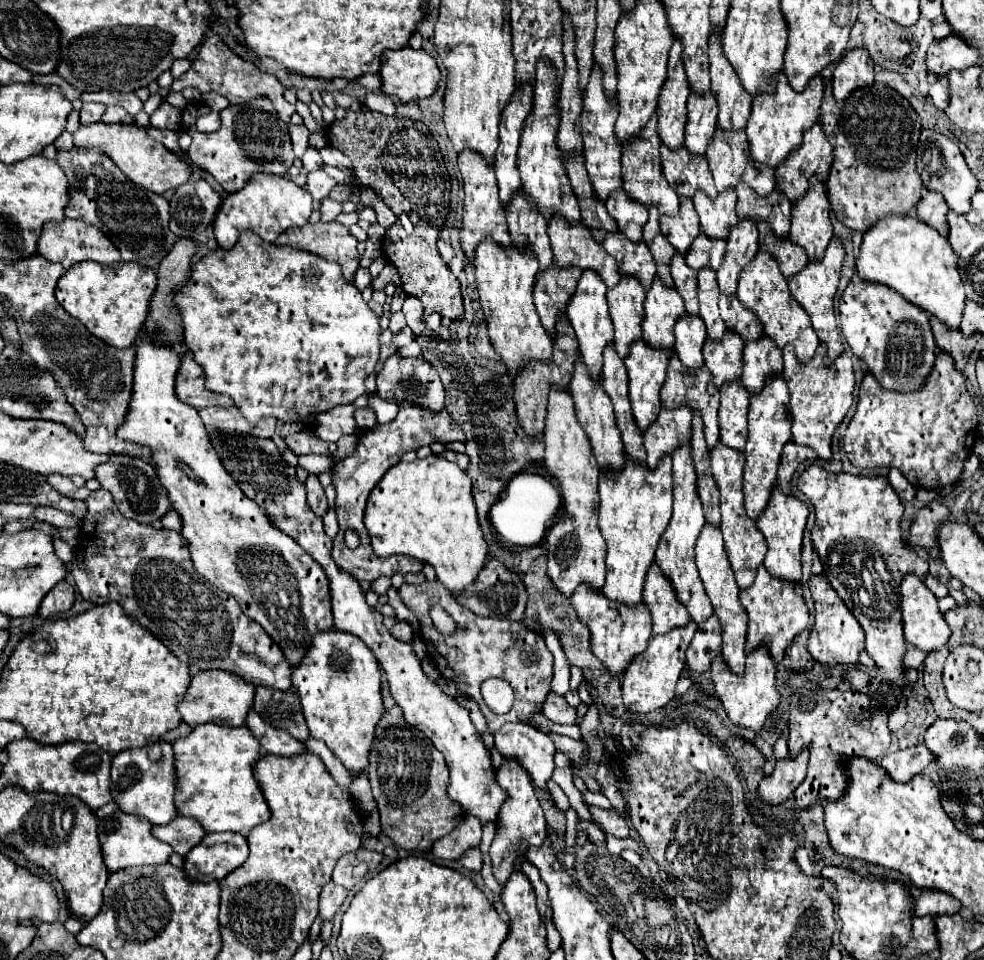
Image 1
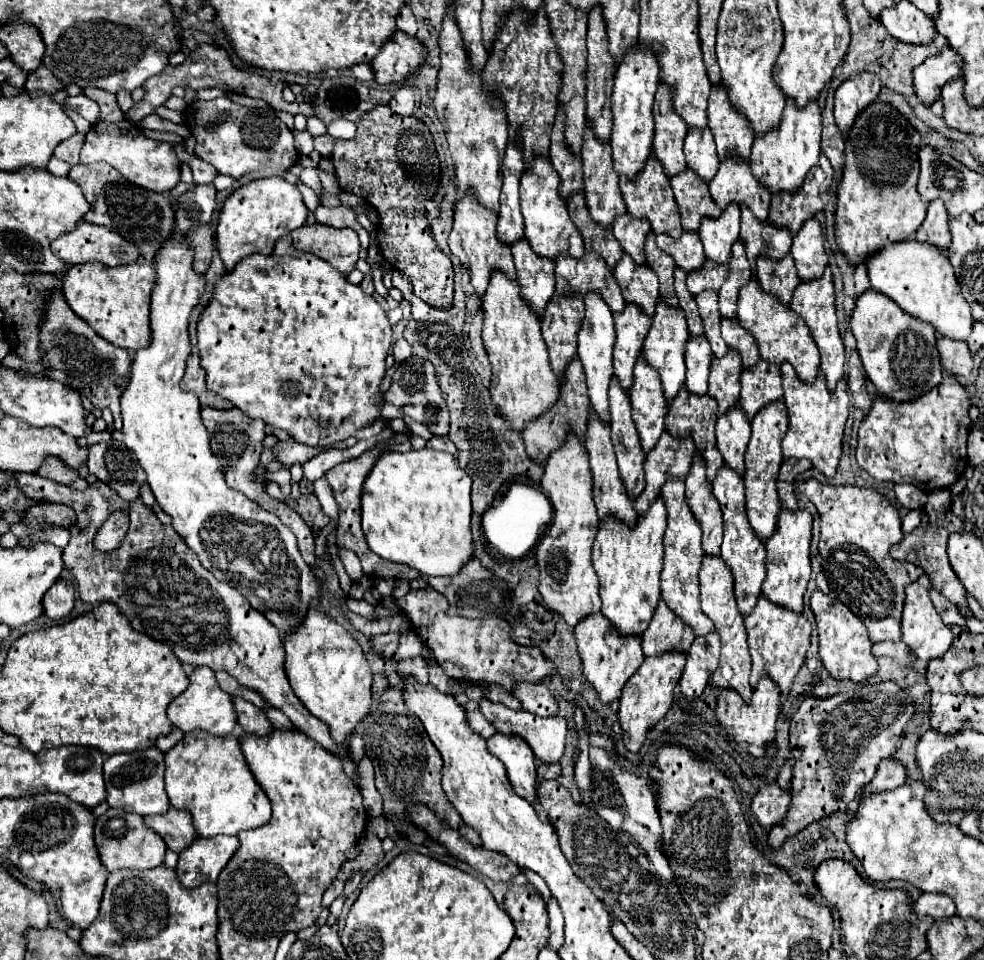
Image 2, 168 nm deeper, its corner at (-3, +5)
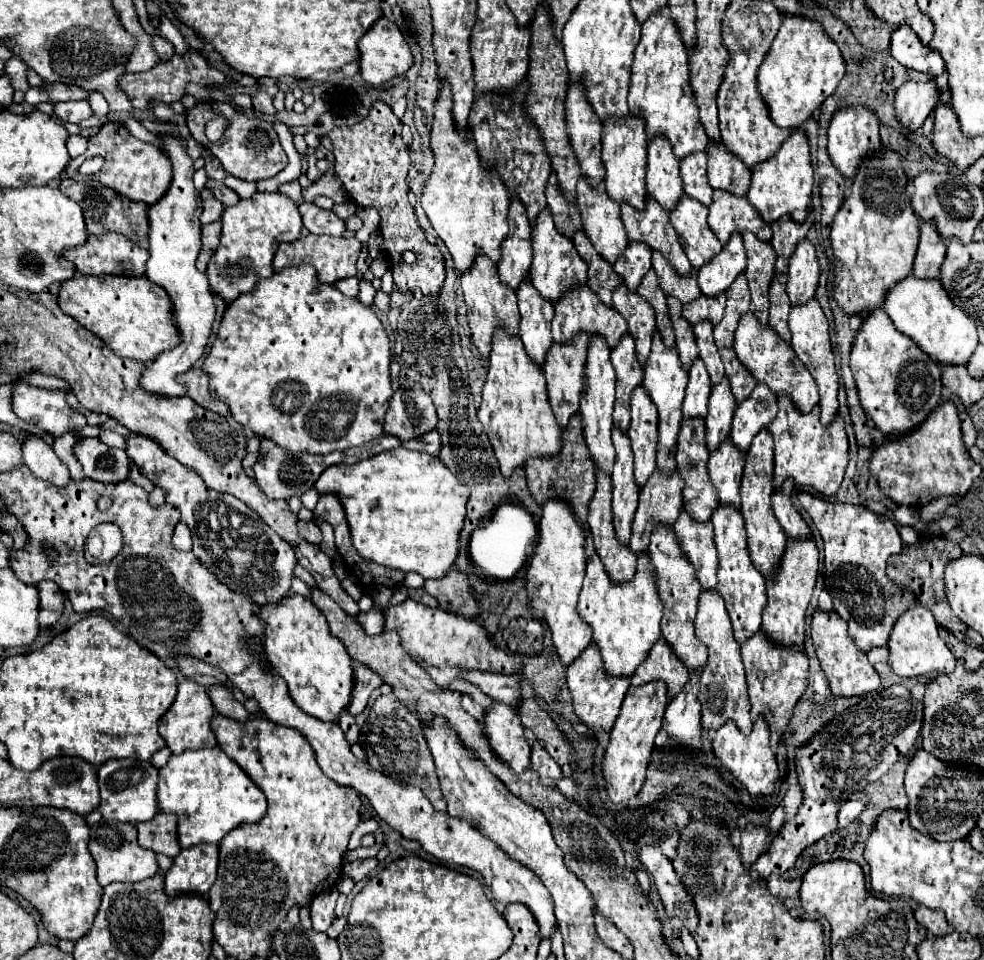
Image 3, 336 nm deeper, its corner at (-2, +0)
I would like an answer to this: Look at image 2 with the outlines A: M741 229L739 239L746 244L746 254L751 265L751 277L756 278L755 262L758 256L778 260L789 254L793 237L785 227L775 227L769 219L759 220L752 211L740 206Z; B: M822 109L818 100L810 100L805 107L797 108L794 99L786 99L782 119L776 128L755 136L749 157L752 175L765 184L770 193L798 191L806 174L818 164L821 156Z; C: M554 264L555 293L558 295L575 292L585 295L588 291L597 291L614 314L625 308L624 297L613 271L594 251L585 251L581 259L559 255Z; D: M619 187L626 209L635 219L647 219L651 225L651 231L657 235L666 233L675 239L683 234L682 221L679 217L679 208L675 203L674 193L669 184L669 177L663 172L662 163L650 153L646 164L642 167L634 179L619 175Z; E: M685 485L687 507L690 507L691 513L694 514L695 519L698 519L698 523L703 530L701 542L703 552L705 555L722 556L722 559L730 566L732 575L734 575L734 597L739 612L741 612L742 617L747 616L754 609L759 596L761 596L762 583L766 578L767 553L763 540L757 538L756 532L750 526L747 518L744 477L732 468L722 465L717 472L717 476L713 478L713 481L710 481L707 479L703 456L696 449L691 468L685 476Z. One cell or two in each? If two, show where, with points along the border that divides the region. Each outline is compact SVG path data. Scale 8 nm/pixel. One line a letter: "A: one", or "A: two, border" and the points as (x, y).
A: one
B: one
C: one
D: one
E: two, border (712, 481), (711, 492), (717, 500), (718, 507), (722, 513), (723, 532), (720, 554)

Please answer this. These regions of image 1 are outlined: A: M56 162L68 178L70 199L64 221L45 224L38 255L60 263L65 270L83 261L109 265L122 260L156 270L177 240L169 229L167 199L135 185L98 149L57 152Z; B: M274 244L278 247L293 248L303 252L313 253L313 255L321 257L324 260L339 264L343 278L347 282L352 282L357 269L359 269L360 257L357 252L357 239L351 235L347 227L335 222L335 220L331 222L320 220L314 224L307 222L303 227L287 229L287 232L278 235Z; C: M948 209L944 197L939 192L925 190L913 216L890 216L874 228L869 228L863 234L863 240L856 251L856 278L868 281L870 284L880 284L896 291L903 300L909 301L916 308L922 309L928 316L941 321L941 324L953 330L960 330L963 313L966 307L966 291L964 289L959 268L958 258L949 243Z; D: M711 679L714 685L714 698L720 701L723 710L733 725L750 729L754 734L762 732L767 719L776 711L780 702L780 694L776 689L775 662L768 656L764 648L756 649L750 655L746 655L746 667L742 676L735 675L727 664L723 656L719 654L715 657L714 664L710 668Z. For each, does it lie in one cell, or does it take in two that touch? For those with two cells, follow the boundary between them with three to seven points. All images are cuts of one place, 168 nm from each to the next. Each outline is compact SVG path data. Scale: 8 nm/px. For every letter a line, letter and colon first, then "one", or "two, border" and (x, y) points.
A: two, border (66, 218), (83, 220), (97, 227), (116, 247), (122, 259)
B: one
C: two, border (912, 216), (921, 223), (928, 224), (940, 235), (947, 238)
D: one

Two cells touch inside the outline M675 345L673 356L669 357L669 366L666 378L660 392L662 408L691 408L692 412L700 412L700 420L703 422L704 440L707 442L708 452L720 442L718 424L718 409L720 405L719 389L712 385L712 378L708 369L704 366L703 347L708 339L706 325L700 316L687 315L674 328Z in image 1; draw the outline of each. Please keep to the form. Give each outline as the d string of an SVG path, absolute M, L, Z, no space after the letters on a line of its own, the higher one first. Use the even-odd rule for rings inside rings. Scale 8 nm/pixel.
M687 315L674 328L675 345L673 355L676 355L684 369L688 372L698 372L704 366L703 347L708 339L706 325L700 316Z
M676 355L669 357L669 366L666 371L666 378L660 392L662 408L691 408L692 412L700 412L700 420L703 422L704 440L707 442L708 452L720 442L718 424L718 409L720 405L719 389L712 385L712 378L708 369L703 366L698 372L688 372L684 369L683 363Z

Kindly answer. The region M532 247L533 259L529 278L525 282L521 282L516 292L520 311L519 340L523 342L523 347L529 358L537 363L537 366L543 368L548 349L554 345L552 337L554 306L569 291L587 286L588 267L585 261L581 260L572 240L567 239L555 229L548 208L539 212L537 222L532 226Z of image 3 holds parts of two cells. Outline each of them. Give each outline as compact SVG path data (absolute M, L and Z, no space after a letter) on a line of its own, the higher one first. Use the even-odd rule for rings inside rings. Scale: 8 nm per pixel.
M549 209L539 212L537 222L532 226L533 259L530 266L529 278L534 289L537 289L544 301L556 306L569 291L587 286L588 267L577 253L572 240L567 239L555 229Z
M530 278L521 282L516 295L520 311L519 340L523 342L529 358L543 368L548 349L554 345L552 337L554 305L544 301L537 289L534 289Z

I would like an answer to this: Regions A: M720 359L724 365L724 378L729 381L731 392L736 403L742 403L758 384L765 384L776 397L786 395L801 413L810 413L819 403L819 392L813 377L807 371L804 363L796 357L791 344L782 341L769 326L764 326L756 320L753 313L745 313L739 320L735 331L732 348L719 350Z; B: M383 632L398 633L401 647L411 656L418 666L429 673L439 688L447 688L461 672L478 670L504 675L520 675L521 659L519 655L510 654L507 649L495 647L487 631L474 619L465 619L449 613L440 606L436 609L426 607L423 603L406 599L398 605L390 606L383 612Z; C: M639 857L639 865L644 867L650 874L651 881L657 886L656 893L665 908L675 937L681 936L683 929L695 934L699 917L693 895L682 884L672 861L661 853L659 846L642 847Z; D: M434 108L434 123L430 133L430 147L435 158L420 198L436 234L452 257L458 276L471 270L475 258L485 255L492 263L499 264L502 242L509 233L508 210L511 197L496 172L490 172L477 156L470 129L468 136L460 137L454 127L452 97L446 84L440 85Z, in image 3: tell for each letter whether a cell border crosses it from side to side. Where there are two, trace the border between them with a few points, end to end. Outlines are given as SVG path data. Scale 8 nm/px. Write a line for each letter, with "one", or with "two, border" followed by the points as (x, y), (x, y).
A: two, border (733, 348), (736, 358), (758, 383)
B: one
C: one
D: one

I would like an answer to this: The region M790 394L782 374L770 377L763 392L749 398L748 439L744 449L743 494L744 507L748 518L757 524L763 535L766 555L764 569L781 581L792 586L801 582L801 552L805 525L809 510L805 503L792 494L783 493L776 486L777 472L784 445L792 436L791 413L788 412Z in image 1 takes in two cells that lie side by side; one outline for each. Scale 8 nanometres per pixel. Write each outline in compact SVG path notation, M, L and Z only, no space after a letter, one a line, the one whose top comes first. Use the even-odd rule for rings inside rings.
M775 374L770 377L763 389L763 392L752 395L749 398L748 408L748 439L744 449L744 468L743 468L743 494L744 507L748 518L757 521L761 512L767 508L767 503L771 498L771 492L777 482L777 472L784 445L790 441L792 436L791 413L788 412L788 402L790 394L787 383L782 374Z
M778 486L771 492L771 498L767 503L767 508L761 512L756 524L760 534L763 535L766 548L766 555L763 560L764 569L781 581L788 581L792 586L799 586L801 582L801 552L804 539L805 525L809 510L805 503L797 499L792 494L783 493Z

